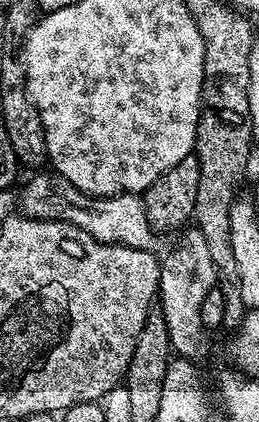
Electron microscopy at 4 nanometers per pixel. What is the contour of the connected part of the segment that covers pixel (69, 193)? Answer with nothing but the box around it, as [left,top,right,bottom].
[17,170,157,252]

